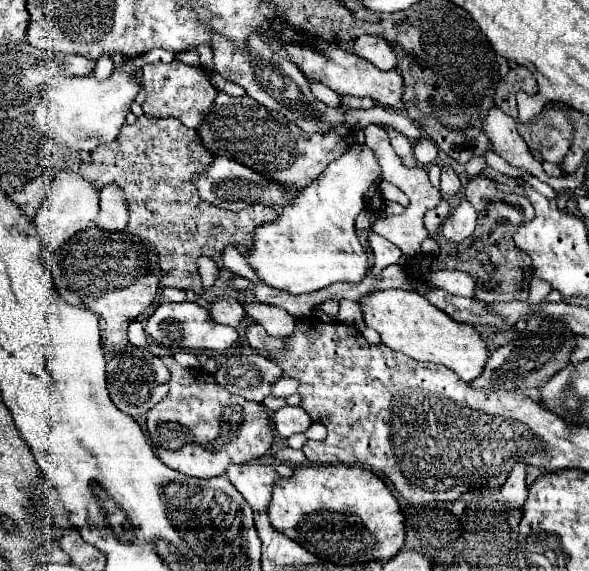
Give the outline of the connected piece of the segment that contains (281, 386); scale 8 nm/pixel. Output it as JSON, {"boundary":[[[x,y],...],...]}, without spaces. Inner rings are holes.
{"boundary":[[[280,378],[278,382],[274,382],[272,386],[272,396],[276,398],[286,398],[290,394],[296,392],[296,380],[286,380],[286,378]]]}

